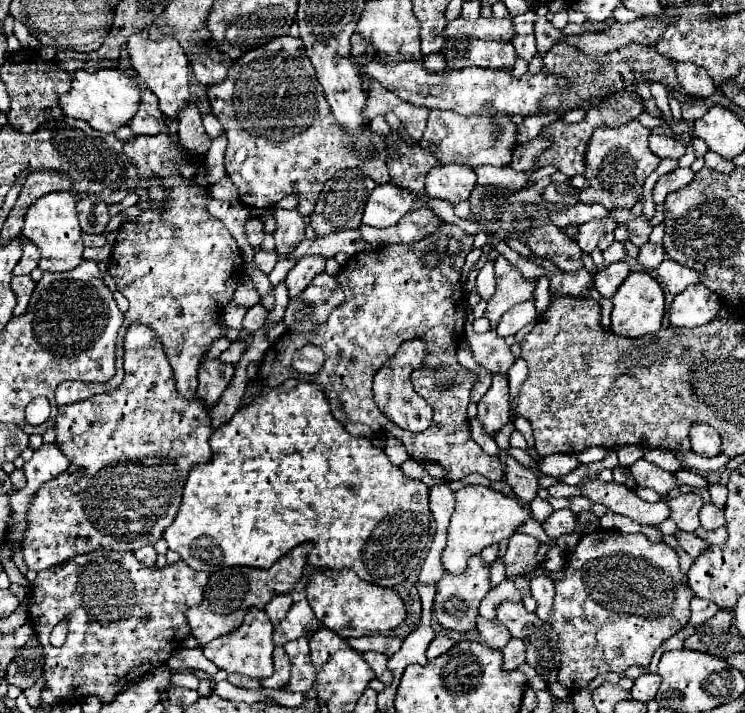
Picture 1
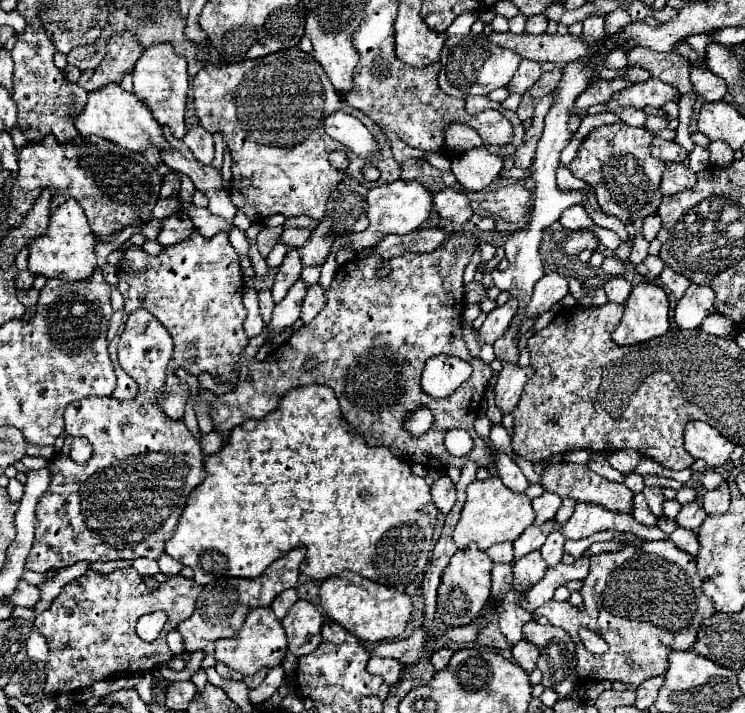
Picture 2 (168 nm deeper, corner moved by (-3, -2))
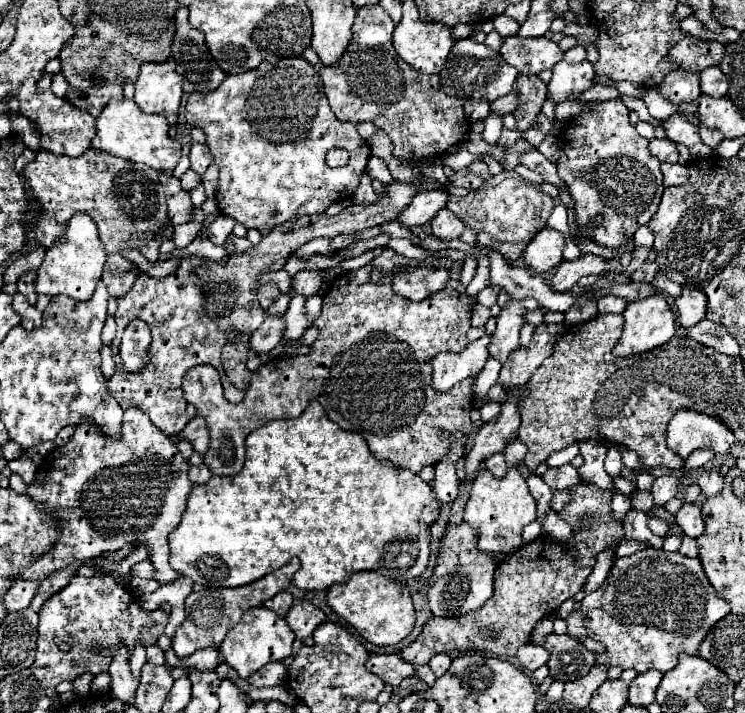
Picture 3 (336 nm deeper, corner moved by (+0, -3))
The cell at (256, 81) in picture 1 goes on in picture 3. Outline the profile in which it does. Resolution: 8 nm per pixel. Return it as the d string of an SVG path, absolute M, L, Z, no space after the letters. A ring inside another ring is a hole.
M284 58L278 64L262 62L258 70L226 76L220 88L210 94L190 94L186 122L204 130L206 146L220 166L220 182L216 190L220 212L262 234L300 216L322 214L332 202L350 198L358 188L360 176L366 172L370 158L370 148L366 140L358 136L356 124L338 122L328 106L318 70L304 58ZM330 148L348 150L350 162L344 168L328 168L324 156Z

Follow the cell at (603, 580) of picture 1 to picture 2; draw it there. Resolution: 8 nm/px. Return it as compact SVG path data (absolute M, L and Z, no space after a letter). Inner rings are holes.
M645 541L639 547L627 545L619 551L593 555L589 559L589 575L583 579L583 587L579 593L583 597L583 609L573 607L567 601L549 601L535 611L535 615L547 617L551 625L565 629L571 635L573 643L577 643L575 673L579 683L593 683L607 679L639 687L645 679L663 675L667 671L669 653L677 649L679 651L689 649L697 637L701 621L715 613L711 599L701 591L701 579L695 571L695 557L677 549L673 541ZM581 627L599 633L607 641L609 651L603 655L589 653L579 639Z

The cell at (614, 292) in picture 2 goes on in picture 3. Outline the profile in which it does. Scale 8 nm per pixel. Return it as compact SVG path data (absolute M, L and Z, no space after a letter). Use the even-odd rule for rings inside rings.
M604 296L598 300L598 314L622 314L626 308L626 300L618 296Z

